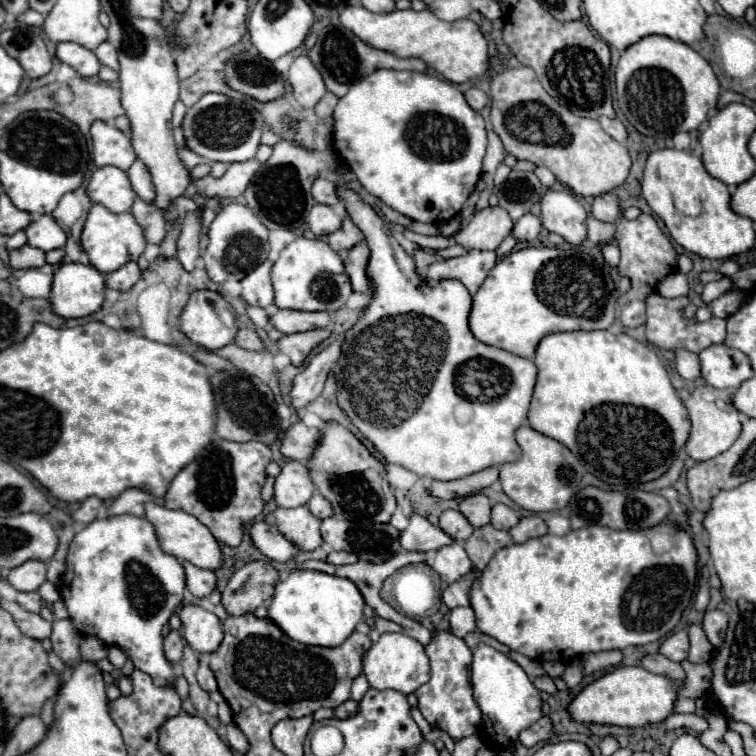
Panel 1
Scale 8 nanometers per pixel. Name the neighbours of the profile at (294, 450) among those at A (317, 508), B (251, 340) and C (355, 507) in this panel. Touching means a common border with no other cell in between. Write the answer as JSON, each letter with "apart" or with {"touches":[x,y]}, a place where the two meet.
{"A":"apart","B":"apart","C":{"touches":[314,445]}}

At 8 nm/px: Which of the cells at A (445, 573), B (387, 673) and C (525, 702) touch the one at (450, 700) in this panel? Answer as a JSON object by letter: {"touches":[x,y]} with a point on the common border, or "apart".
{"A":"apart","B":{"touches":[428,671]},"C":{"touches":[473,694]}}

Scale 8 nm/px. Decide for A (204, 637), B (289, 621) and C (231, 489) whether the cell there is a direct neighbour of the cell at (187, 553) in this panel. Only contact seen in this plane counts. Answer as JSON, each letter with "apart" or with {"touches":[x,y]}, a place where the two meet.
{"A":"apart","B":"apart","C":{"touches":[197,519]}}

